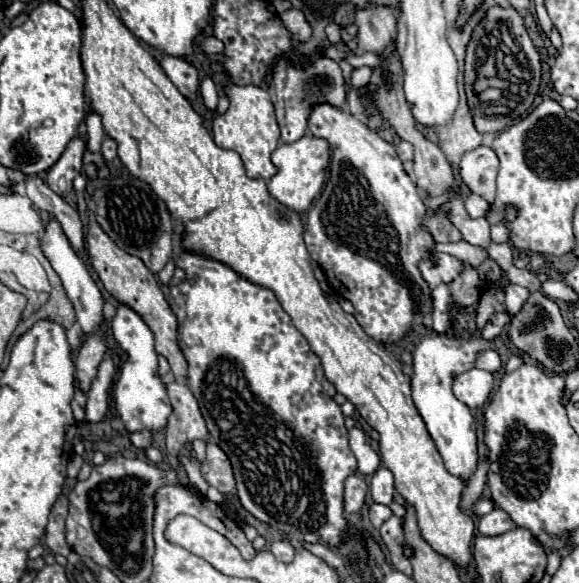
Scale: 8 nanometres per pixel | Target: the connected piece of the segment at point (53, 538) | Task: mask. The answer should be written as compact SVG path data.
M59 496L59 500L53 504L53 510L49 514L49 524L47 524L47 534L45 534L45 544L51 548L51 552L63 554L63 556L69 556L71 552L71 548L65 542L67 506L69 506L69 500L65 496Z

